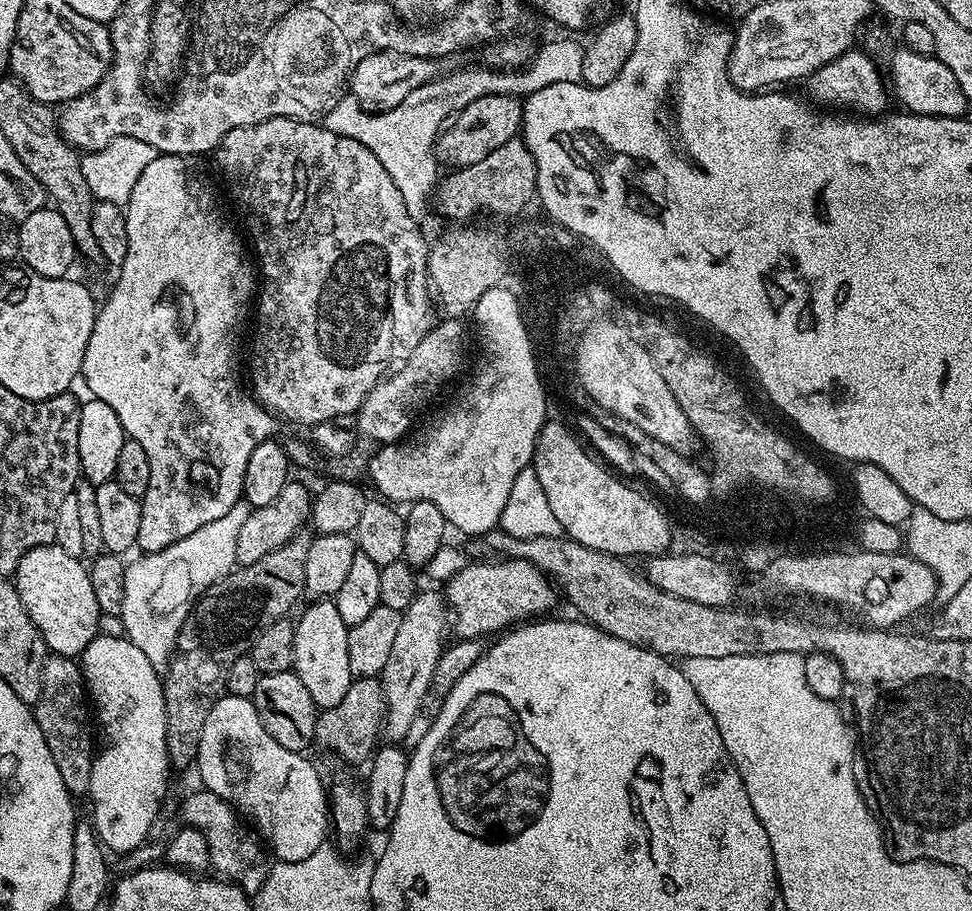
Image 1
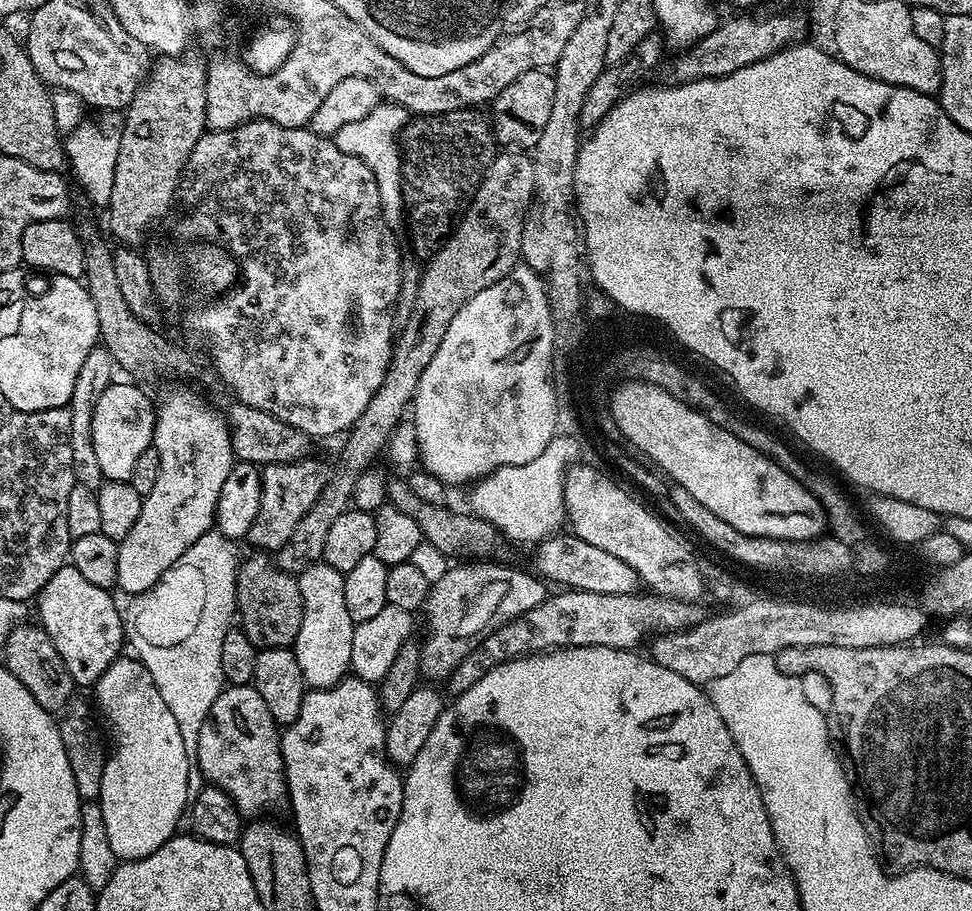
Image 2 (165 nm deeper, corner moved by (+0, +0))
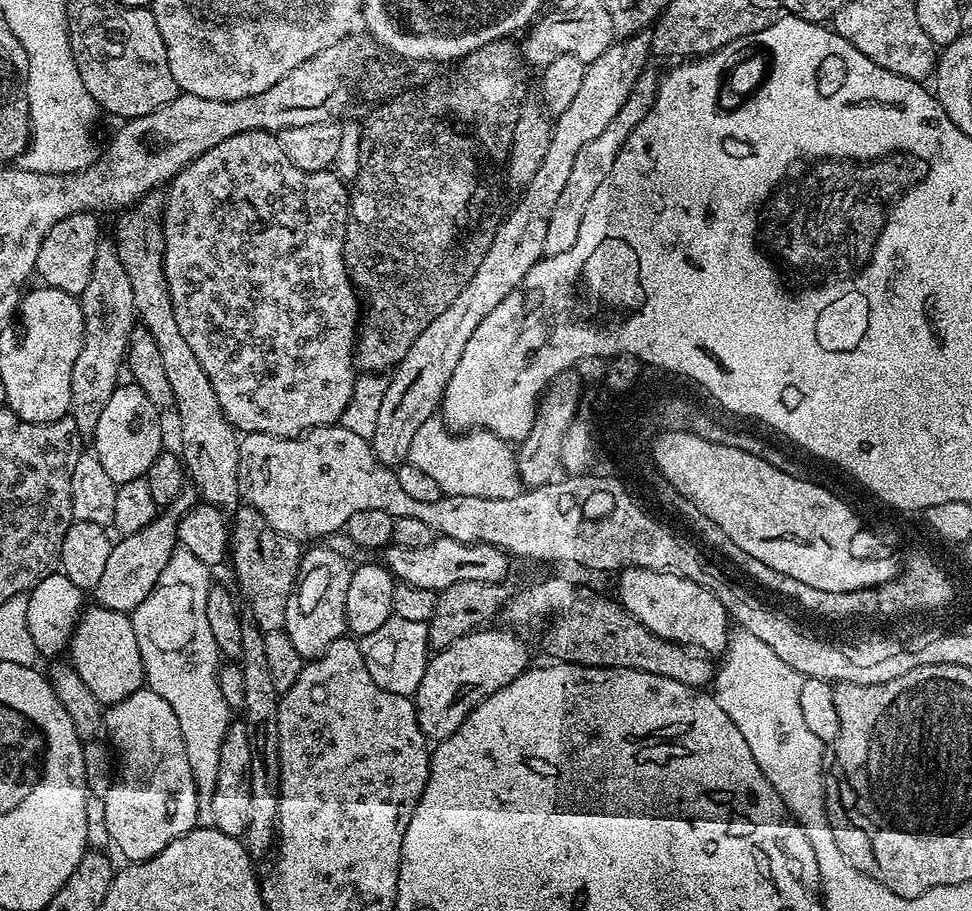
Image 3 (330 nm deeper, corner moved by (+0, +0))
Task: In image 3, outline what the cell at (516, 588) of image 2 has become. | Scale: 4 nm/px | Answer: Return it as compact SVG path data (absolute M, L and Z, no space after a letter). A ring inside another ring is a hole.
M544 580L541 584L532 584L521 592L513 591L508 603L502 609L502 616L509 620L516 630L528 628L531 624L540 624L548 620L548 629L544 632L545 657L565 664L585 664L587 668L629 668L642 670L646 674L658 674L662 678L674 678L674 682L682 682L691 688L703 689L714 680L714 664L707 655L693 650L683 644L675 644L669 640L658 638L642 622L637 620L620 605L619 599L608 596L595 596L588 588L579 588L576 584L567 584L564 580Z

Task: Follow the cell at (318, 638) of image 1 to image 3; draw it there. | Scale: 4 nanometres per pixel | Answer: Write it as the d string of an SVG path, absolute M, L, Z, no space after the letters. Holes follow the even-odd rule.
M312 546L300 557L301 577L293 591L292 599L286 606L286 622L283 631L287 632L290 642L303 656L305 661L315 660L337 638L345 635L346 590L350 586L352 568L344 556L339 556L332 548Z

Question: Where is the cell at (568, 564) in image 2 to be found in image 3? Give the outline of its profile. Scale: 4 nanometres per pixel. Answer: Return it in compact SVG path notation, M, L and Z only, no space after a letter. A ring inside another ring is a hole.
M436 536L430 546L421 546L418 550L406 550L389 546L383 549L382 563L399 583L410 586L422 586L422 590L430 590L439 594L446 586L454 586L454 582L494 582L507 581L510 557L501 548L489 544L463 544L454 538Z

